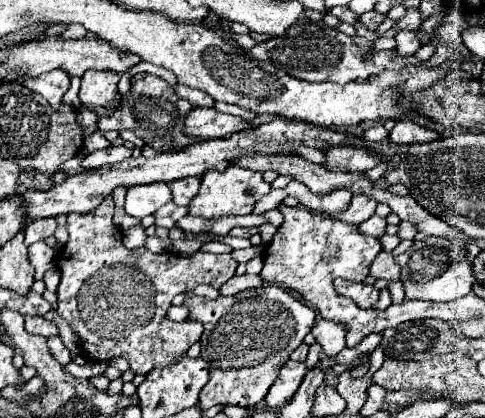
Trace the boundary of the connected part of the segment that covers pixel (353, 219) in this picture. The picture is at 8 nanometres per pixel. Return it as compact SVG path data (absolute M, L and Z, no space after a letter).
M354 194L348 210L334 214L334 218L342 220L342 222L348 222L348 224L360 224L360 222L368 220L374 214L374 210L376 210L376 202L374 200L370 200L364 194Z

